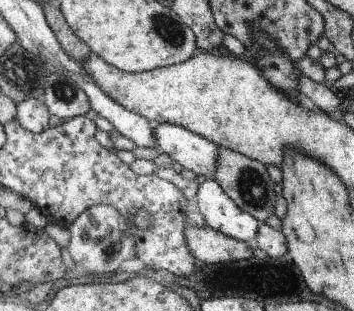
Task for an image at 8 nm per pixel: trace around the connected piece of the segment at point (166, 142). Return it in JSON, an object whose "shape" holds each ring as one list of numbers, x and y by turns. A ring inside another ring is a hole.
{"shape":[[166,122,158,125,154,129,154,137,158,141,158,149,160,153,166,153,173,160,173,165,190,176,204,175,212,178,216,173,216,163,218,163,218,146,215,142,209,141,199,134,192,133,188,129,181,126,173,125]]}

